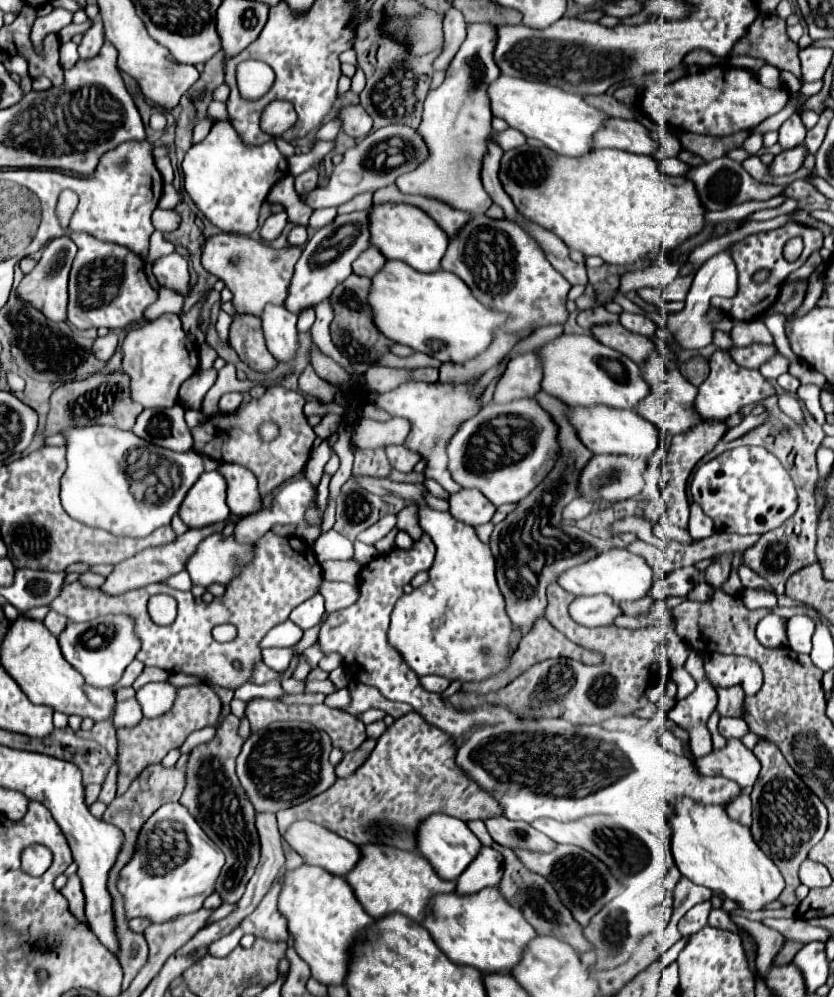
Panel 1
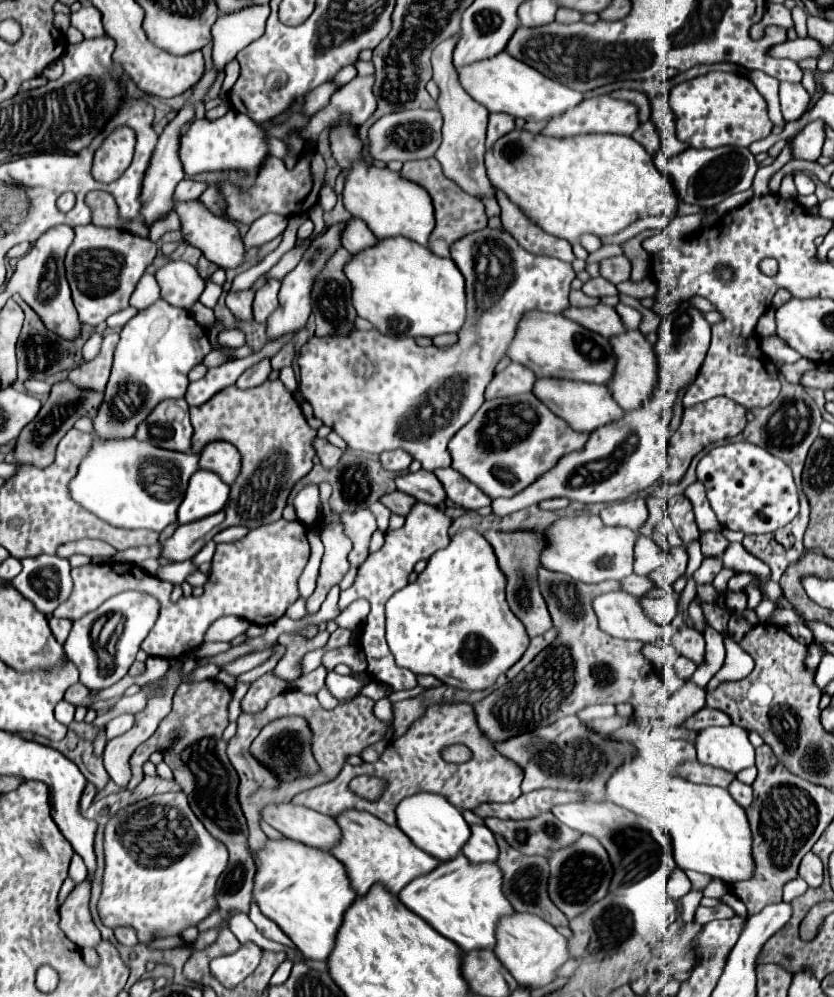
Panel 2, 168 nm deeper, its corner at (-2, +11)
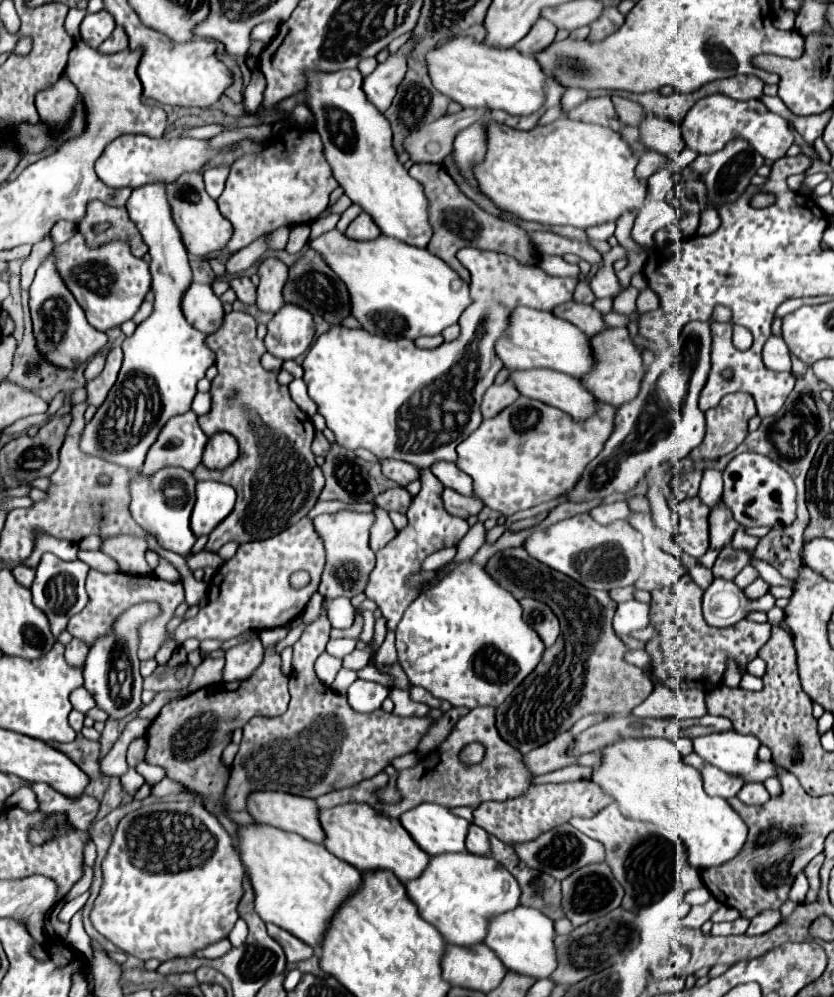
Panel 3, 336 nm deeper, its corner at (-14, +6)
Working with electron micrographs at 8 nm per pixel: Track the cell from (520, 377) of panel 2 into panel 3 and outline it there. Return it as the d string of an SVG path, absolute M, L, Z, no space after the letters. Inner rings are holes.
M505 382L505 384L501 384L501 386L491 386L491 388L485 392L483 402L481 402L483 420L497 416L503 408L511 406L517 398L519 398L519 392L517 392L517 388L515 388L511 382Z

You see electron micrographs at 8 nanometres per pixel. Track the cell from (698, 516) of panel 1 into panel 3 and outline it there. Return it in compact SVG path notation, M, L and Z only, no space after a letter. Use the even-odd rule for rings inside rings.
M707 468L703 472L703 480L701 480L701 488L699 488L699 498L709 508L713 508L721 494L723 494L723 472Z

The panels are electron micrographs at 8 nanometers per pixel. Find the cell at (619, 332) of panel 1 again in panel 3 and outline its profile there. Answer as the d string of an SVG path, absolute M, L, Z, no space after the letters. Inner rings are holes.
M573 300L567 302L567 304L559 304L553 310L553 314L557 318L563 318L563 320L575 324L587 336L595 336L605 328L601 314L593 306L579 304L579 302L573 302Z

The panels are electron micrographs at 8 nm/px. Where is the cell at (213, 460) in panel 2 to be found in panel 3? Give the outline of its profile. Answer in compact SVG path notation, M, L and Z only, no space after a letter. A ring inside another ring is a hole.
M215 432L213 436L209 436L207 448L203 452L203 464L211 470L221 470L235 462L237 456L239 456L237 440L227 432Z

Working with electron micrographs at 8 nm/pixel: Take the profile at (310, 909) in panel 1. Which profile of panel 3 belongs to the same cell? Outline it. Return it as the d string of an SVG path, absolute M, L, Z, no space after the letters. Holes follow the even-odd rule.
M247 824L237 828L237 852L245 866L247 878L255 892L257 914L271 924L287 928L305 944L319 948L327 922L339 904L359 888L361 874L347 862L339 860L323 844L313 844L301 836L277 830L267 824Z

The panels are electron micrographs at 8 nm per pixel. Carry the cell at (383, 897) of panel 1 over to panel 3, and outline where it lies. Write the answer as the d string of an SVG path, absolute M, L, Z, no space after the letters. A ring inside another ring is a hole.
M347 802L335 808L319 810L319 824L325 832L323 846L337 858L355 866L359 872L389 868L401 882L407 882L417 878L427 866L429 854L425 854L415 844L415 840L403 830L399 820L385 816L367 804Z

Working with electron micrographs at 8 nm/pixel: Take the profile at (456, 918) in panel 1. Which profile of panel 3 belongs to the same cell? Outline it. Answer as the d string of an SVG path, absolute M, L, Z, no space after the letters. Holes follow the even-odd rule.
M471 852L431 856L423 876L405 882L405 890L423 920L433 924L445 942L457 946L481 944L487 920L519 904L519 884L515 884L515 878L491 856L475 856Z

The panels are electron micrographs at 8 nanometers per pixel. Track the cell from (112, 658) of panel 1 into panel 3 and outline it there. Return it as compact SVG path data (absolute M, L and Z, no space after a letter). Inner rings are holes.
M137 604L131 610L123 612L115 622L111 636L103 636L91 646L85 668L83 668L83 686L93 696L97 708L109 714L109 720L123 720L131 712L137 712L141 704L141 684L143 678L139 674L139 658L137 658L137 630L143 620L155 618L159 614L157 604Z

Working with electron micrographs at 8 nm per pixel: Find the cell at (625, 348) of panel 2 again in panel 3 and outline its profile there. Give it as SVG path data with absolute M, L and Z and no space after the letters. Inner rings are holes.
M605 328L603 332L595 334L589 338L589 346L595 356L595 368L591 368L581 380L585 388L597 396L597 400L613 404L613 406L623 406L625 402L633 400L639 394L641 380L645 376L643 360L637 348L633 346L627 328Z

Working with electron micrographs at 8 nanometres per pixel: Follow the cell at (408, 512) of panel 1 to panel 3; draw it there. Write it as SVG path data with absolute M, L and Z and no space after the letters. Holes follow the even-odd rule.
M389 488L387 492L381 492L379 496L375 496L375 504L379 508L385 508L387 512L397 510L405 514L411 504L411 494L405 488Z

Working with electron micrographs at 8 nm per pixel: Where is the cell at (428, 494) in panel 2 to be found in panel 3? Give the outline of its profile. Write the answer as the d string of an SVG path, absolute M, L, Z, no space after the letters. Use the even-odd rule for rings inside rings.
M451 488L443 490L443 502L445 502L445 510L453 516L459 518L469 518L469 516L477 516L481 512L481 508L485 506L479 498L475 496L463 496Z

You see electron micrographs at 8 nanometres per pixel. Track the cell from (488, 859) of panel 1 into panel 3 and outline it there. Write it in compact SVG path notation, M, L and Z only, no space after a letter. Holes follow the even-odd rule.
M475 824L469 826L467 830L467 838L465 838L465 848L471 852L471 854L479 854L479 856L485 856L489 854L489 840L487 840L487 832Z

